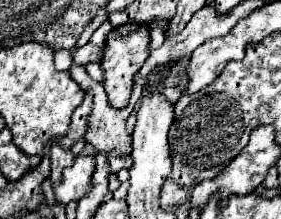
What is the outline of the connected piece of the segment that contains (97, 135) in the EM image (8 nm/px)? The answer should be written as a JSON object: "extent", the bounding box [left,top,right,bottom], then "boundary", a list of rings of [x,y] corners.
{"extent":[70,64,144,158],"boundary":[[[72,64],[72,66],[70,66],[70,76],[72,76],[84,90],[90,90],[90,92],[94,94],[94,106],[92,106],[92,112],[90,112],[90,126],[88,126],[88,132],[86,132],[84,138],[96,148],[96,152],[102,152],[102,154],[106,154],[106,156],[110,156],[110,154],[120,154],[122,158],[130,156],[130,148],[132,148],[132,146],[130,146],[130,134],[126,132],[126,118],[130,116],[130,112],[133,111],[135,104],[143,96],[144,82],[140,80],[140,82],[134,85],[129,104],[126,108],[122,108],[122,110],[116,110],[116,116],[114,116],[114,108],[108,104],[104,86],[102,86],[100,82],[94,82],[94,80],[86,74],[84,66]]]}

